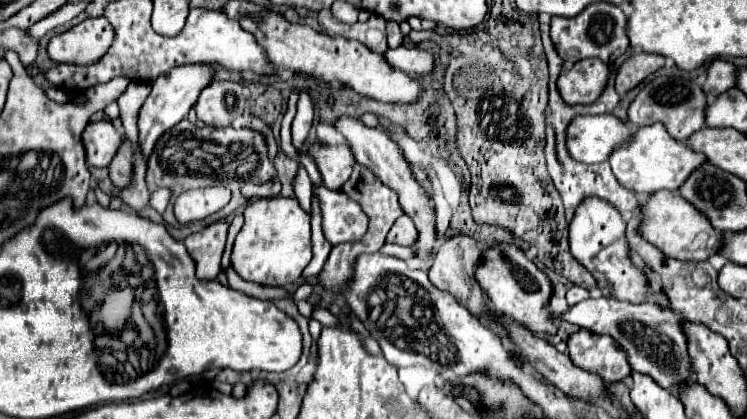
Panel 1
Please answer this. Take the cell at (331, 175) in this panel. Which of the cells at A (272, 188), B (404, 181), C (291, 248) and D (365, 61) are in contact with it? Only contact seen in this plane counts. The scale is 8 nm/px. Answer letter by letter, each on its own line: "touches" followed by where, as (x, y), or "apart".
A: apart
B: touches (351, 152)
C: apart
D: apart

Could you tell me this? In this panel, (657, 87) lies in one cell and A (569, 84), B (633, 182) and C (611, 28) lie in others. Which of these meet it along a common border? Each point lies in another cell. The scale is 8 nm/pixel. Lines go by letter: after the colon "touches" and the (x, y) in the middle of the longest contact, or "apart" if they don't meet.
A: apart
B: touches (666, 128)
C: apart

